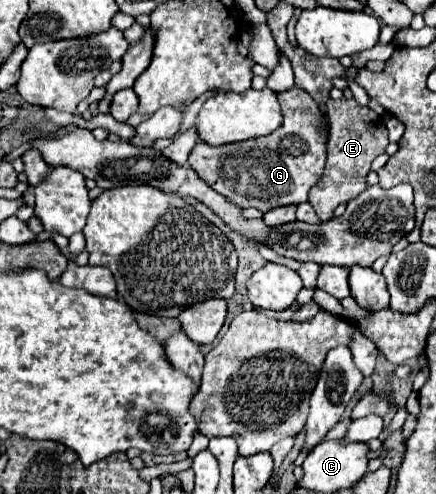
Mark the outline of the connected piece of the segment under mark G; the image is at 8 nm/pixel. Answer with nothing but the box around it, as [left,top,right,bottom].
[189,87,329,213]

